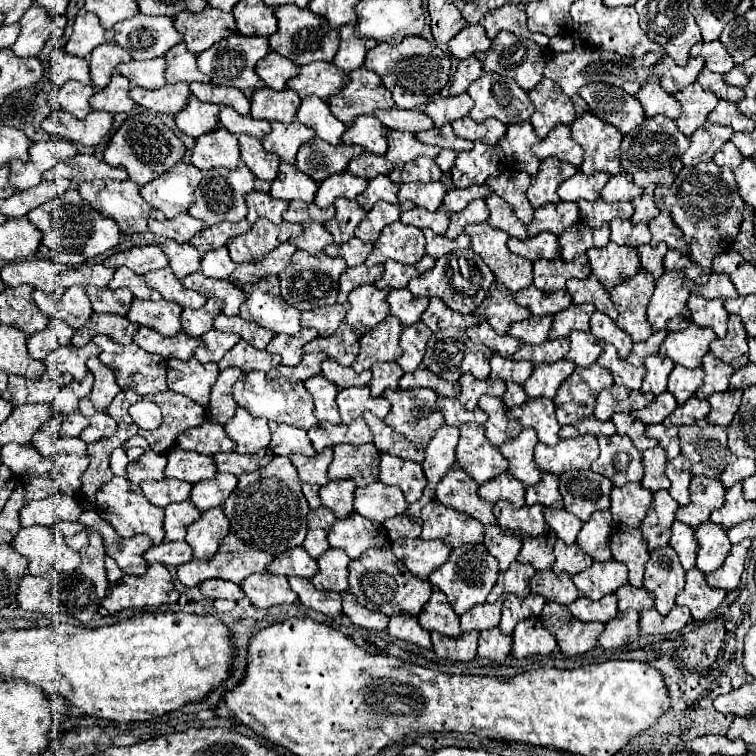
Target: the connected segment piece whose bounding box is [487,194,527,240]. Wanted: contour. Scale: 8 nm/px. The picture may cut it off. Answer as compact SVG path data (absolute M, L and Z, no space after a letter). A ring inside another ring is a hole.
M491 194L487 198L487 206L491 210L489 214L489 224L497 230L503 230L507 232L511 238L519 238L519 240L525 240L527 238L527 230L525 230L525 224L513 214L511 206L507 206L507 202L503 198L499 198L497 194Z

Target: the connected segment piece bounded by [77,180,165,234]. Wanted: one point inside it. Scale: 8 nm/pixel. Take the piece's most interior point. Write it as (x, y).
(121, 201)

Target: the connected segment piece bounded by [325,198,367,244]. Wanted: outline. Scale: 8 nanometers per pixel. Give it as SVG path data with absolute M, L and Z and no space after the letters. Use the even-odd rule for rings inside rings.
M339 198L335 200L335 217L325 223L325 228L332 234L335 243L347 242L355 237L355 228L367 216L367 212L355 202Z

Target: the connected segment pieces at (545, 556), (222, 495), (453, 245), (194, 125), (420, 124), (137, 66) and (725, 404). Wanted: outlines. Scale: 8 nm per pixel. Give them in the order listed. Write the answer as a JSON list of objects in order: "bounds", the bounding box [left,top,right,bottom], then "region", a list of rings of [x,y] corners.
[{"bounds":[517,528,557,572],"region":[[[549,528],[539,538],[527,538],[521,546],[521,552],[517,556],[517,562],[531,564],[537,572],[549,570],[553,566],[553,546],[557,538],[555,532]]]},{"bounds":[191,474,237,510],"region":[[[217,474],[211,480],[201,480],[197,484],[193,484],[191,490],[191,502],[201,510],[211,510],[217,506],[223,506],[223,502],[227,500],[227,496],[233,492],[233,488],[237,486],[237,478],[229,476],[229,474]]]},{"bounds":[423,228,470,258],"region":[[[425,228],[423,234],[425,234],[425,240],[427,240],[425,250],[427,250],[427,254],[433,256],[433,258],[439,258],[439,256],[443,256],[443,254],[447,254],[447,252],[451,252],[451,250],[470,247],[470,239],[467,238],[465,234],[461,234],[461,236],[455,238],[455,240],[449,240],[449,238],[445,238],[445,236],[439,236],[439,234],[435,234],[435,232],[429,230],[429,228]]]},{"bounds":[175,96,219,138],"region":[[[191,96],[187,106],[175,116],[175,122],[181,132],[199,138],[201,134],[207,134],[219,126],[219,112],[219,104],[207,104]]]},{"bounds":[375,110,433,132],"region":[[[375,110],[375,116],[383,122],[383,126],[399,132],[421,132],[421,130],[431,130],[433,122],[423,114],[423,110]]]},{"bounds":[117,58,165,90],"region":[[[151,58],[151,60],[143,60],[143,62],[129,60],[129,62],[117,66],[119,74],[129,78],[135,86],[143,86],[149,90],[165,86],[163,70],[165,70],[165,58]]]},{"bounds":[707,390,741,428],"region":[[[739,390],[735,392],[725,392],[725,394],[711,394],[707,400],[711,404],[711,412],[707,416],[707,422],[715,424],[715,426],[723,426],[727,428],[735,416],[735,412],[739,410],[741,404],[741,394]]]}]

